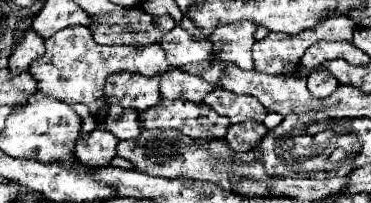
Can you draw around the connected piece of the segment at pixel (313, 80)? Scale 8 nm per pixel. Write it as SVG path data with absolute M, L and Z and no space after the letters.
M321 70L321 72L315 72L315 74L309 76L307 86L309 86L309 92L311 92L313 98L327 98L337 90L339 84L329 72Z

